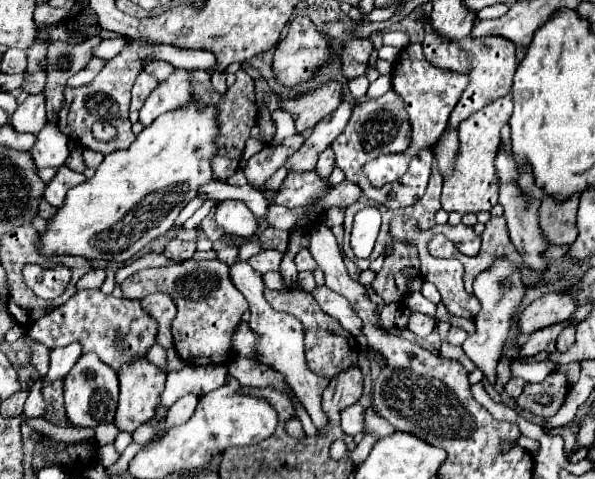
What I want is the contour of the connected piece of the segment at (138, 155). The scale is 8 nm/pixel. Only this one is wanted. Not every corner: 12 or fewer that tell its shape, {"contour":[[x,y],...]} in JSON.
{"contour":[[215,107],[157,117],[67,191],[41,255],[125,263],[213,181]]}

